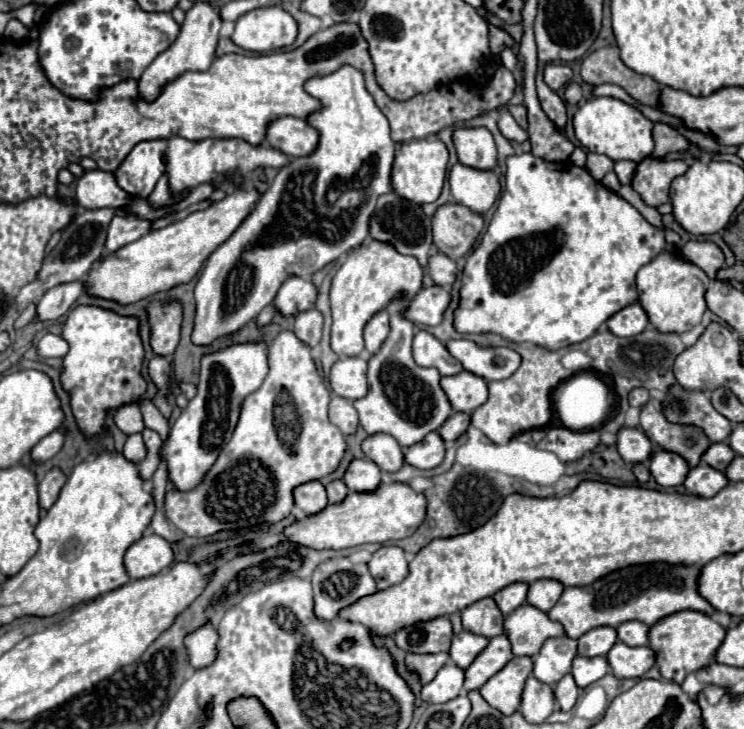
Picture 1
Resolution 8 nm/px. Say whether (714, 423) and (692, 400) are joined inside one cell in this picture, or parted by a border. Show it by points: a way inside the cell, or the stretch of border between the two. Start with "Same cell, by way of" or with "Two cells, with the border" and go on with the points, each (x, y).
Same cell, by way of (703, 424)

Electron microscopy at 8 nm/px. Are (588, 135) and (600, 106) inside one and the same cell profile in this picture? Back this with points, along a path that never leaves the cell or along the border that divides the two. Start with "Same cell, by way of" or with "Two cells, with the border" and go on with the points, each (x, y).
Same cell, by way of (583, 126)

